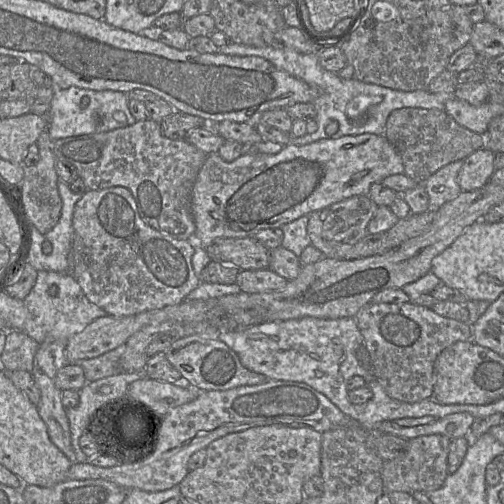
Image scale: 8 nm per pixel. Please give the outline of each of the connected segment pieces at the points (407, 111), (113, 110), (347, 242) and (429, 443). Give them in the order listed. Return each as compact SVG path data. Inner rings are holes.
M400 108L392 111L386 121L385 138L402 159L404 174L423 184L442 167L464 160L485 147L485 136L459 125L444 110Z
M75 86L67 89L55 89L55 94L48 112L48 129L53 141L115 130L136 122L128 108L128 98L125 93L104 90L94 91Z
M358 195L310 213L307 215L307 233L311 245L320 250L325 257L335 258L341 248L350 248L366 236L368 223L377 208L378 205L367 196Z
M428 435L408 441L408 450L395 460L384 461L382 481L384 492L406 492L408 494L429 493L439 489L448 477L447 458L451 440L442 435Z

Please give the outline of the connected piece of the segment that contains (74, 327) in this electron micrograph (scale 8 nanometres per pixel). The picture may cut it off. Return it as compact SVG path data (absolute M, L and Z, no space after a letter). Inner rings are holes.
M39 271L35 285L23 302L30 313L30 319L23 332L39 344L58 341L64 342L66 347L71 336L81 332L97 318L109 316L103 309L86 298L70 272ZM51 286L56 286L58 289L55 296L48 293Z

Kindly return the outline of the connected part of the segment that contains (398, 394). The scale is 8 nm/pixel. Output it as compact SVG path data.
M412 302L373 303L354 317L371 359L373 379L393 399L415 403L433 397L434 363L439 354L457 342L472 341L472 324L442 317Z

